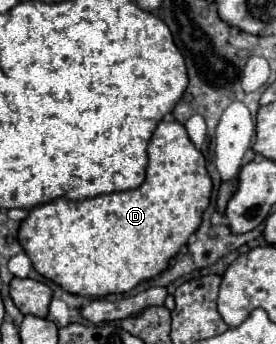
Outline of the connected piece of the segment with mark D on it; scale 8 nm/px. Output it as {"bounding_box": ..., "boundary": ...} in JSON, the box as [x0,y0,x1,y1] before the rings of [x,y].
{"bounding_box":[19,122,211,298],"boundary":[[[161,122],[151,140],[149,140],[149,148],[147,148],[147,156],[149,156],[149,162],[147,162],[147,180],[135,188],[135,190],[127,190],[127,192],[113,192],[113,194],[101,194],[101,196],[95,196],[95,198],[87,198],[87,200],[79,200],[79,202],[73,202],[73,200],[67,200],[67,198],[57,198],[57,200],[51,200],[47,204],[41,204],[41,206],[35,206],[29,210],[29,216],[21,222],[19,226],[19,244],[23,246],[25,254],[31,258],[33,262],[33,268],[47,280],[59,284],[63,290],[71,292],[71,294],[77,294],[77,296],[93,296],[93,298],[101,298],[101,296],[107,296],[107,294],[123,294],[123,292],[129,292],[131,288],[135,288],[141,280],[149,280],[153,276],[159,276],[161,272],[167,270],[169,266],[169,260],[187,244],[189,236],[199,228],[201,224],[201,214],[203,210],[209,206],[209,198],[211,198],[211,178],[207,174],[207,168],[205,168],[205,158],[203,154],[193,146],[193,142],[189,140],[187,132],[185,132],[185,126],[179,124],[179,122]]]}

